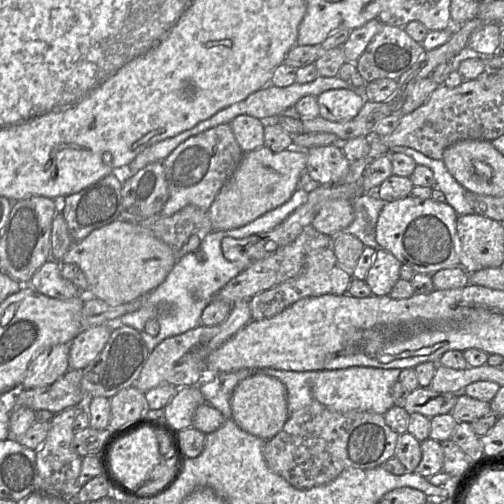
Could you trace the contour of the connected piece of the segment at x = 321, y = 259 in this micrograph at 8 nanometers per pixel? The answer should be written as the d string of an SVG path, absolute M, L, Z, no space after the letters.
M332 247L314 250L306 257L299 275L265 290L249 300L251 318L252 320L262 320L273 317L296 301L306 297L347 294L352 279L352 275L340 267Z

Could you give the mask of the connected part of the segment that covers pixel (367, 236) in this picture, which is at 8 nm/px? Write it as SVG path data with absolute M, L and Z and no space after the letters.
M374 192L354 198L352 200L354 221L342 232L356 236L365 246L377 251L381 247L376 240L376 226L385 204Z

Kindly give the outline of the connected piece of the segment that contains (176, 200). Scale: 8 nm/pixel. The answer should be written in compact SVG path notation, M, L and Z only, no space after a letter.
M229 123L185 140L162 161L169 196L160 213L170 216L188 205L208 211L222 186L238 167L243 154Z

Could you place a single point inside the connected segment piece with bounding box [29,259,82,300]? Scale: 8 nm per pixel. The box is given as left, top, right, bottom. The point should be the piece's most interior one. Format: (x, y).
(47, 280)

